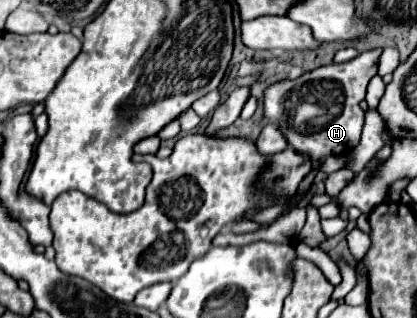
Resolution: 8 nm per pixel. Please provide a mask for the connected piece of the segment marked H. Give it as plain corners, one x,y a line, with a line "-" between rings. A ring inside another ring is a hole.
370,49
370,51
360,53
356,59
348,61
348,63
340,63
340,65
332,63
332,65
320,67
316,71
304,73
302,77
298,77
294,81
280,81
280,83
270,85
266,89
266,95
264,95
264,115
270,121
280,125
280,129
286,135
288,145
292,149
298,149
300,153
310,153
312,161
318,161
318,159
328,157
328,155
352,153
354,147
360,143
360,135
362,135
362,127
364,127
364,111
360,109
360,101
366,95
368,81
378,73
380,53
382,53
382,49
-
316,81
318,83
324,81
324,91
328,95
328,99
324,99
326,101
326,113
310,117
302,125
296,125
294,121
290,121
290,115
286,115
284,103
286,103
290,91
294,91
300,85
316,83

